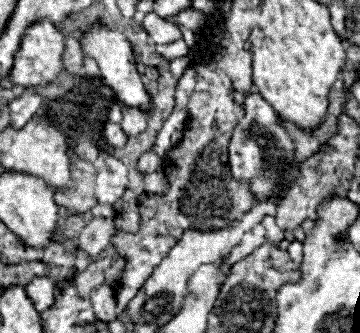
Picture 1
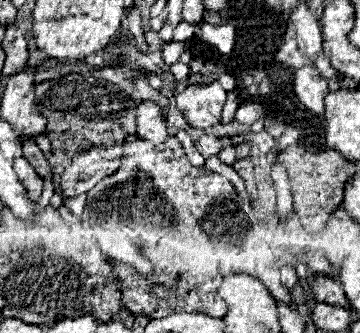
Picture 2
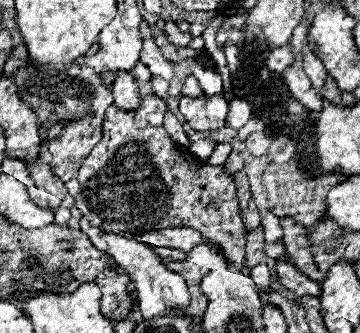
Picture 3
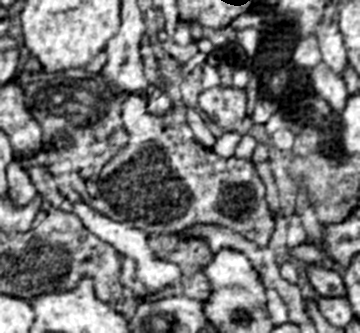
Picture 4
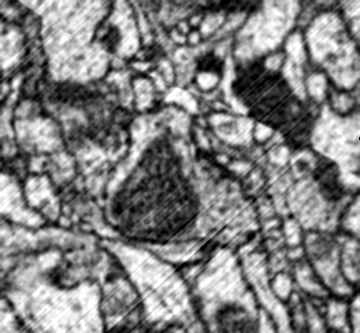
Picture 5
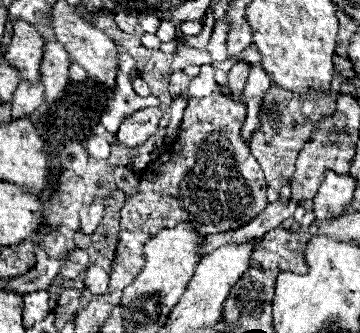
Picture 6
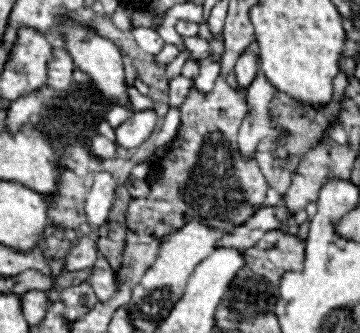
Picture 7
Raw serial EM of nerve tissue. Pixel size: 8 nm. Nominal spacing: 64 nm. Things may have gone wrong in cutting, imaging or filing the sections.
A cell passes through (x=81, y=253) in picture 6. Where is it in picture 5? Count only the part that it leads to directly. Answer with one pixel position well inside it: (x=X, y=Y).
(x=302, y=273)

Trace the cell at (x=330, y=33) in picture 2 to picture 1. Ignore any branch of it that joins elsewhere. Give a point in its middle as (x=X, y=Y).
(x=38, y=59)

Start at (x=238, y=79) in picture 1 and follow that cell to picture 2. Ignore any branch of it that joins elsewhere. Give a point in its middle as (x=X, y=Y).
(x=151, y=124)

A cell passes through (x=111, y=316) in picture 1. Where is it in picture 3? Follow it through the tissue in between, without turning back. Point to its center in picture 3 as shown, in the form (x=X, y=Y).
(x=260, y=275)

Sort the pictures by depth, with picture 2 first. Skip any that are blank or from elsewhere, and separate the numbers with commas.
2, 4, 3, 5, 6, 7, 1

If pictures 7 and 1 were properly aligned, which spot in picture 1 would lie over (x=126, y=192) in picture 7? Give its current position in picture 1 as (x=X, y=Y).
(x=133, y=180)

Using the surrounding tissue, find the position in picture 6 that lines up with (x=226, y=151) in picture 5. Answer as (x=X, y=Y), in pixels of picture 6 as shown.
(x=146, y=145)

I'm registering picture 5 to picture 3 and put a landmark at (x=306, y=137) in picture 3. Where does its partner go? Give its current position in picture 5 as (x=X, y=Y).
(x=306, y=136)

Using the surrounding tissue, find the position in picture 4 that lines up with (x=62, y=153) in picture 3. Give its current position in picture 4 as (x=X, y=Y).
(x=66, y=168)

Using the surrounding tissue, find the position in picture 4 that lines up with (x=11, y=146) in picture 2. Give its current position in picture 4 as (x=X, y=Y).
(x=4, y=148)

